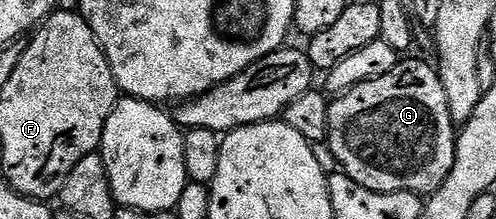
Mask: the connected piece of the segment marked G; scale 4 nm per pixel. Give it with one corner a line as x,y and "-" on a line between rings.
400,59
389,74
361,82
348,92
340,92
329,103
329,130
326,143
333,150
335,163
353,182
374,192
436,192
449,178
455,161
457,125
449,114
439,73
423,60

